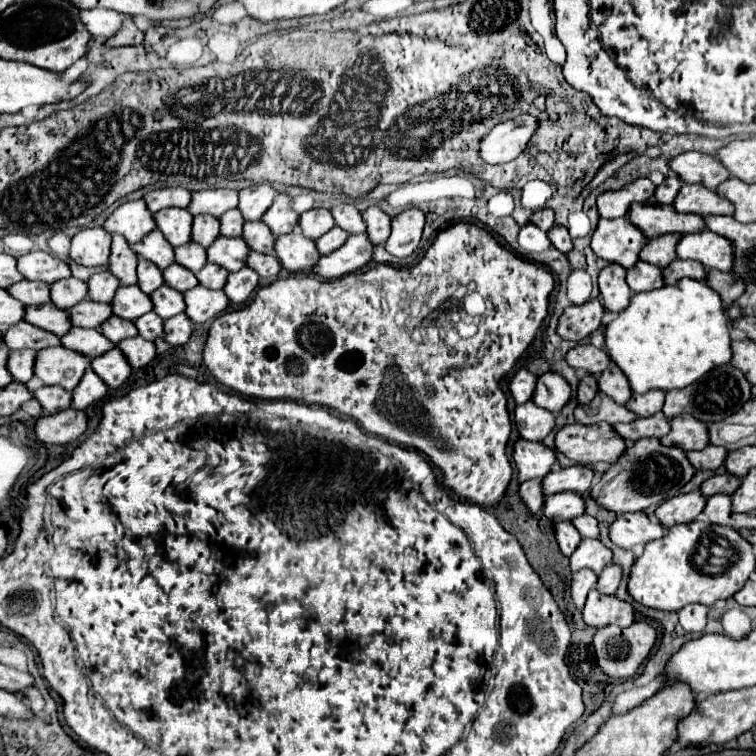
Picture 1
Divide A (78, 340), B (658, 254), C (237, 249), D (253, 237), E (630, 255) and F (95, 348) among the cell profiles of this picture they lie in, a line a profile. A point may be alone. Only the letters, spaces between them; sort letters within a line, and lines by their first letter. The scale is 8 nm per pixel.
A F
B
C
D
E

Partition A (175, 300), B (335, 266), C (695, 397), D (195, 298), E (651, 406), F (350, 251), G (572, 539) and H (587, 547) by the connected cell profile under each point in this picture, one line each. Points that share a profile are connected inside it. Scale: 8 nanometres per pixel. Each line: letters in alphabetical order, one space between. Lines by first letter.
A
B F
C
D
E
G
H

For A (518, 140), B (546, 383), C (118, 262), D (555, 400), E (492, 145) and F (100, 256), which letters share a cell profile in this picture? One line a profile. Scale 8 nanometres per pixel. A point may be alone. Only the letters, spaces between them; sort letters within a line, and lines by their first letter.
A E
B D
C
F

